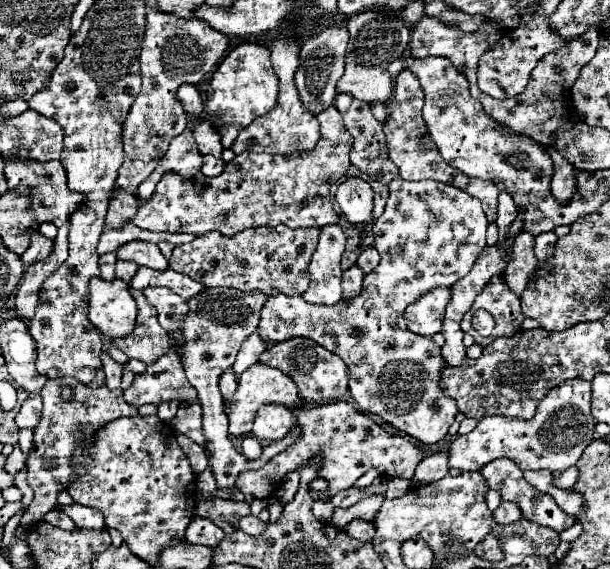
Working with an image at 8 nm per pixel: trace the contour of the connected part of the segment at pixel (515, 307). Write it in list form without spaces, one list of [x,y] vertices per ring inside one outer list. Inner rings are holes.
[[[495,275],[485,289],[479,293],[479,297],[475,299],[473,307],[467,311],[467,315],[461,321],[461,329],[465,333],[471,333],[475,337],[475,343],[479,343],[481,347],[487,347],[491,341],[495,341],[499,335],[515,335],[515,331],[521,329],[525,315],[521,311],[521,303],[519,297],[513,295],[513,291],[507,287],[503,275]],[[477,309],[485,309],[493,315],[493,319],[497,321],[493,333],[489,337],[481,337],[473,325],[471,325],[471,315]]]

